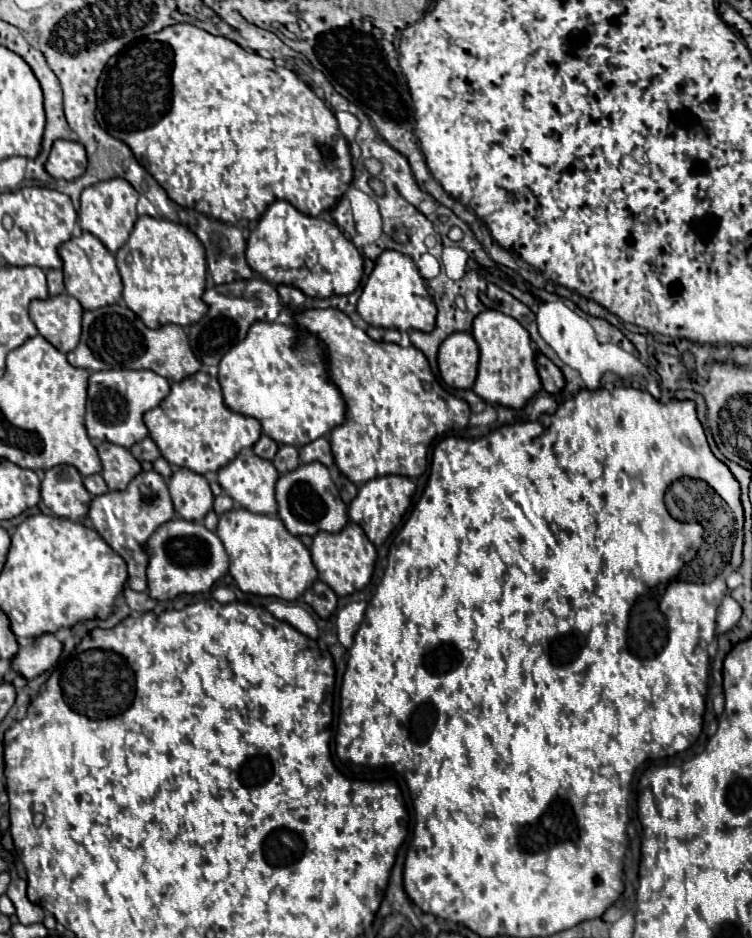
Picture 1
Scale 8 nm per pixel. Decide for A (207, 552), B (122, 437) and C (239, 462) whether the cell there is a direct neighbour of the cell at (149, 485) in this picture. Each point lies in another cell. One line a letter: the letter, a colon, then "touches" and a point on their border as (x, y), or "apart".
A: touches (147, 553)
B: apart
C: apart

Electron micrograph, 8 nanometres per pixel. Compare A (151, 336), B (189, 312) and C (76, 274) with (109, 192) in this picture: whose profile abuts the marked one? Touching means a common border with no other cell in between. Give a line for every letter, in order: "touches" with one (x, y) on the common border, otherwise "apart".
A: apart
B: touches (129, 236)
C: touches (99, 240)

